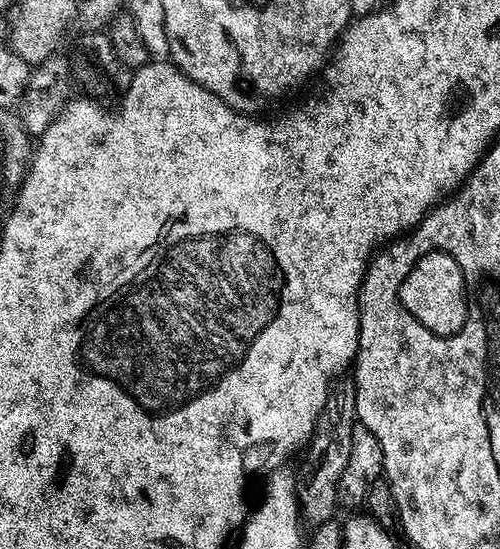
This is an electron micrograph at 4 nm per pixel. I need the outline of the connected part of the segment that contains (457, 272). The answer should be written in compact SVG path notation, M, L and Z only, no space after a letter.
M432 251L419 258L398 283L397 293L404 309L418 318L427 330L440 337L451 337L462 329L466 322L465 283L462 271L449 254Z

